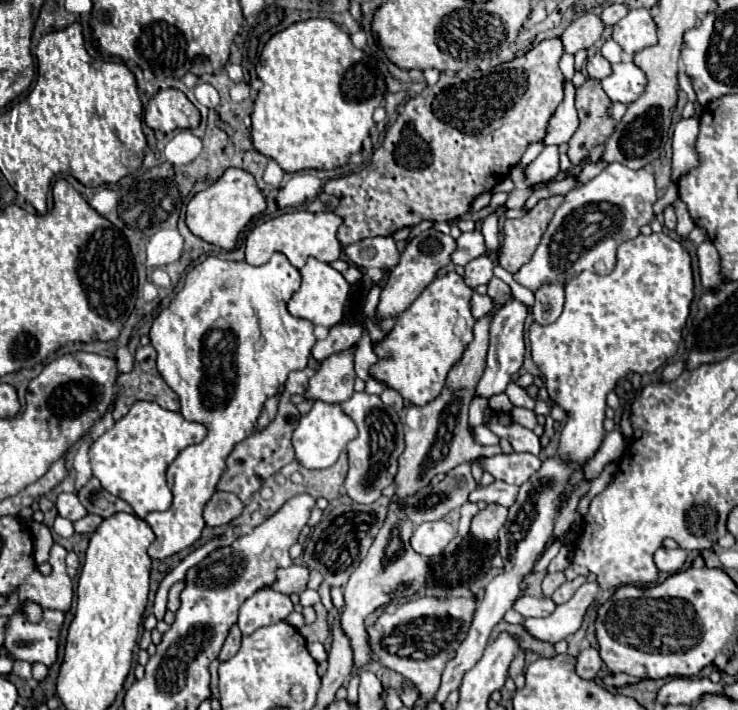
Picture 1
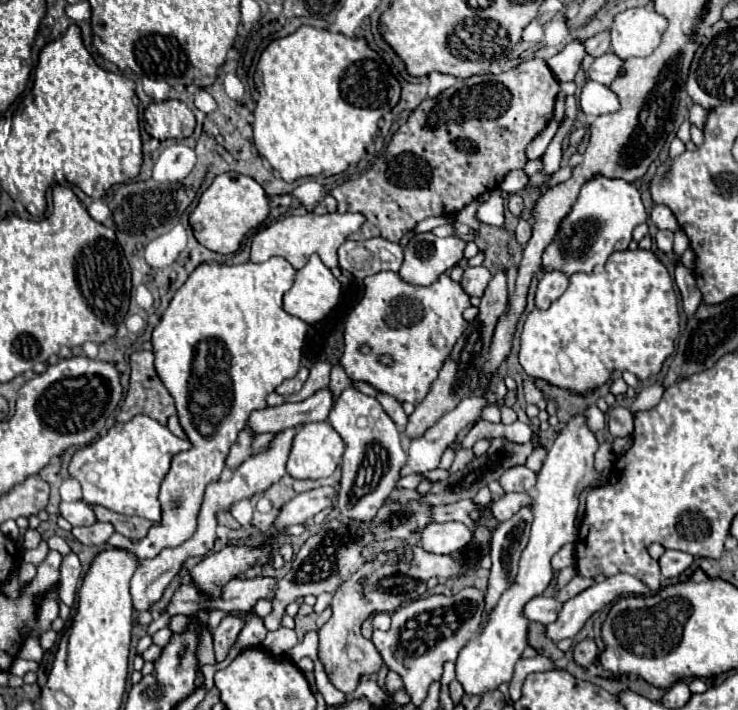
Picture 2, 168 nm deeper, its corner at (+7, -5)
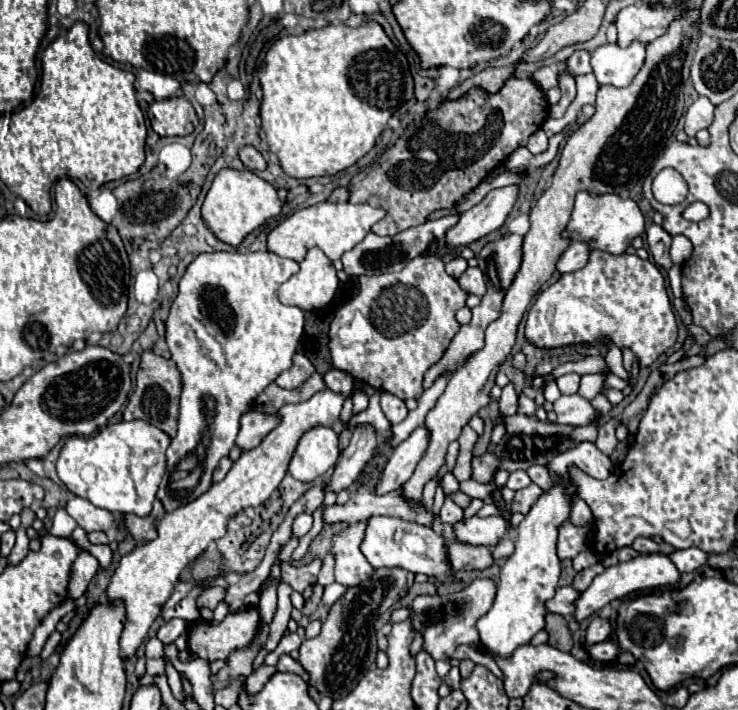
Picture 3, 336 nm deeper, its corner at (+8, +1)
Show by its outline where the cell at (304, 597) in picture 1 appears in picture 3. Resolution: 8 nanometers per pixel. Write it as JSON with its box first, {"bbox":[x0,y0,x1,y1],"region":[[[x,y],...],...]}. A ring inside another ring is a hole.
{"bbox":[322,582,346,606],"region":[[[334,582],[333,584],[325,587],[322,604],[324,606],[331,606],[336,600],[343,597],[346,592],[346,586]]]}

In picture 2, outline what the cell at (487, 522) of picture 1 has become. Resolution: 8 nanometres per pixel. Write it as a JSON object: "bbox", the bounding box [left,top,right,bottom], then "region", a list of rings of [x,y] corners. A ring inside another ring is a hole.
{"bbox":[491,493,531,523],"region":[[[507,493],[503,495],[499,501],[491,503],[491,513],[493,517],[503,523],[507,521],[517,509],[521,509],[523,505],[531,505],[531,495],[529,493]]]}

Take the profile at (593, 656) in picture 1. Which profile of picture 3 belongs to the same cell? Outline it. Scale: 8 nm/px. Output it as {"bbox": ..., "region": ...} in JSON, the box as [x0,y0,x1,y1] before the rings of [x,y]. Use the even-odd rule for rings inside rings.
{"bbox":[586,617,612,645],"region":[[[594,617],[592,623],[586,629],[586,643],[594,645],[594,643],[600,643],[600,641],[606,641],[610,637],[610,633],[612,633],[610,621],[602,619],[602,617]]]}

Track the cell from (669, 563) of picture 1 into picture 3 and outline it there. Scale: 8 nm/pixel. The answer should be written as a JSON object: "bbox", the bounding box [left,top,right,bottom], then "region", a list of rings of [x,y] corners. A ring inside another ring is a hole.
{"bbox":[670,547,708,573],"region":[[[690,547],[690,549],[684,549],[684,551],[676,551],[670,555],[670,559],[674,561],[674,565],[682,571],[682,573],[690,573],[698,567],[702,567],[704,563],[708,563],[708,553],[702,551],[702,549],[696,549],[696,547]]]}

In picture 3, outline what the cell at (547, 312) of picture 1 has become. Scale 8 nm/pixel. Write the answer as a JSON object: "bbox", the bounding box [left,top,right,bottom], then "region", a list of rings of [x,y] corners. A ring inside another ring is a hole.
{"bbox":[558,241,592,273],"region":[[[572,241],[572,245],[566,249],[566,253],[558,261],[560,273],[572,273],[582,269],[590,259],[592,243],[590,241]]]}

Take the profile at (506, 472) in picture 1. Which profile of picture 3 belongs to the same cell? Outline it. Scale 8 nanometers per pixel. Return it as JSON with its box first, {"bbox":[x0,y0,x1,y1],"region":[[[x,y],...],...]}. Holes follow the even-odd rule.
{"bbox":[506,471,532,491],"region":[[[512,471],[512,473],[510,473],[510,479],[508,479],[508,483],[506,483],[506,487],[512,489],[512,491],[518,491],[518,489],[528,487],[530,483],[532,483],[532,481],[530,481],[530,477],[528,477],[526,471]]]}

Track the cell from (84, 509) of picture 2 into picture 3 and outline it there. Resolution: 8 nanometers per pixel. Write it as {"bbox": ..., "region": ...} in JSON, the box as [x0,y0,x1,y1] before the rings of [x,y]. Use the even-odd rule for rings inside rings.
{"bbox":[66,497,118,533],"region":[[[72,497],[66,505],[66,511],[86,533],[92,533],[92,531],[106,533],[108,529],[118,529],[118,519],[110,511],[100,509],[80,497]]]}

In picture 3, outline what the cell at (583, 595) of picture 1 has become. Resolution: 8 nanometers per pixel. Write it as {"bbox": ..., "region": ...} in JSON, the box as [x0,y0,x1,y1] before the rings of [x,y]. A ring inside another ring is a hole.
{"bbox":[574,553,680,621],"region":[[[650,553],[650,555],[638,555],[630,561],[618,563],[614,567],[608,567],[602,575],[596,575],[592,585],[580,593],[578,601],[576,601],[576,613],[574,617],[578,621],[584,621],[586,617],[590,617],[592,613],[600,611],[604,605],[608,605],[614,599],[622,599],[634,591],[644,591],[644,589],[656,589],[656,587],[668,587],[668,585],[676,585],[680,581],[680,571],[676,569],[676,565],[670,561],[670,557],[662,555],[662,553]]]}

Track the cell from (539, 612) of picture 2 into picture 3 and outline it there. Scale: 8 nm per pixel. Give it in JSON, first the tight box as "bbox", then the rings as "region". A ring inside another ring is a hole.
{"bbox":[548,587,580,617],"region":[[[558,587],[556,597],[552,601],[548,601],[548,611],[568,617],[574,613],[578,597],[580,597],[580,593],[574,587]]]}

